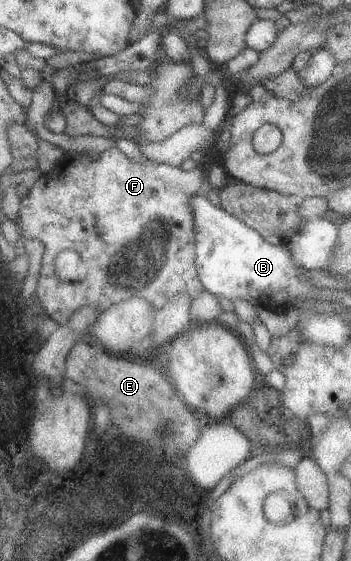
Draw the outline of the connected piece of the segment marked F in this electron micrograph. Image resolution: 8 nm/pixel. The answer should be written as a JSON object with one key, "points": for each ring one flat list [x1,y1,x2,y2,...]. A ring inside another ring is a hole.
{"points":[[115,145,105,152,94,152,93,155,90,152,73,154,69,159,62,162,56,172,48,175,39,174,35,179,32,186,29,187,29,194,25,198,21,199,18,210,18,221,21,224,20,234,25,238,37,238,39,242,43,242,43,256,41,258,41,268,39,270,39,278,37,281,36,291,39,298,38,303,45,310,48,318,52,320,53,326,66,325,73,313,79,310,81,307,98,307,101,310,111,308,112,304,119,304,119,301,131,297,141,297,153,304,156,312,169,303,169,300,179,294,179,292,185,292,188,300,193,301,204,290,201,282,198,280,195,265,195,220,193,220,193,210,191,210,191,198,193,196,199,196,202,192,205,178,208,175,205,174,202,165,198,165,193,170,182,170,180,167,173,167,164,163,152,163,151,161,145,161,144,163,138,163,133,159,128,158,125,153,122,153],[63,251,75,251,81,256,83,264,86,266,86,272,83,275,83,280,77,280,77,282,65,283,63,279,59,278,56,273,54,262,57,258,57,254]]}

